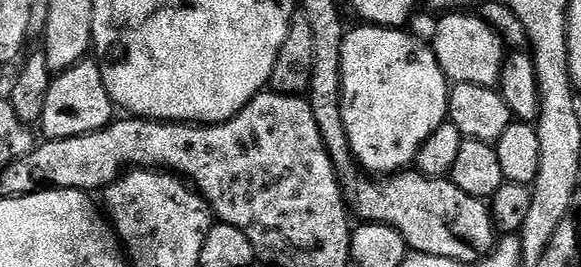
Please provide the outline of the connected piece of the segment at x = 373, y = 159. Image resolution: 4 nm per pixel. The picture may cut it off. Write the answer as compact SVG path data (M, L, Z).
M357 24L357 29L349 28L344 35L344 42L340 48L340 110L342 111L342 123L346 127L348 142L352 148L352 156L363 172L369 175L391 175L404 170L415 162L418 151L430 135L440 125L448 121L448 90L450 82L447 75L442 71L438 59L434 55L431 44L427 40L419 41L414 34L404 29L383 29L381 25Z

